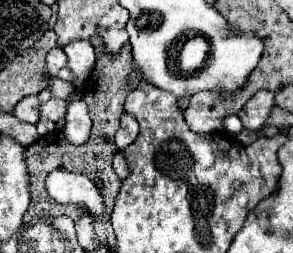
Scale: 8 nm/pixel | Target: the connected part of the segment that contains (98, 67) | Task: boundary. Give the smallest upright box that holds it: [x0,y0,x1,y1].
[25,36,141,220]

